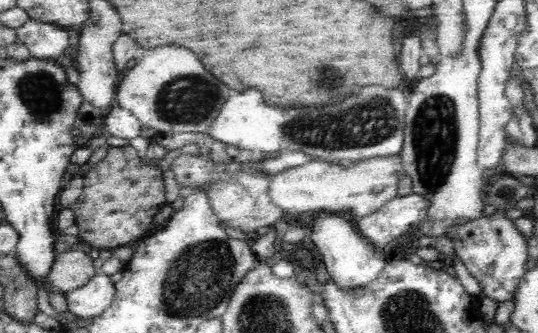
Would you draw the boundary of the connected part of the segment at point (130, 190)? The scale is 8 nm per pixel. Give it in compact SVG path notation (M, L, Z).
M131 145L110 146L106 157L92 166L83 177L84 187L78 200L72 204L74 222L79 227L80 241L96 249L113 250L144 236L154 216L166 201L166 188L162 169L154 167L154 161L146 162Z

